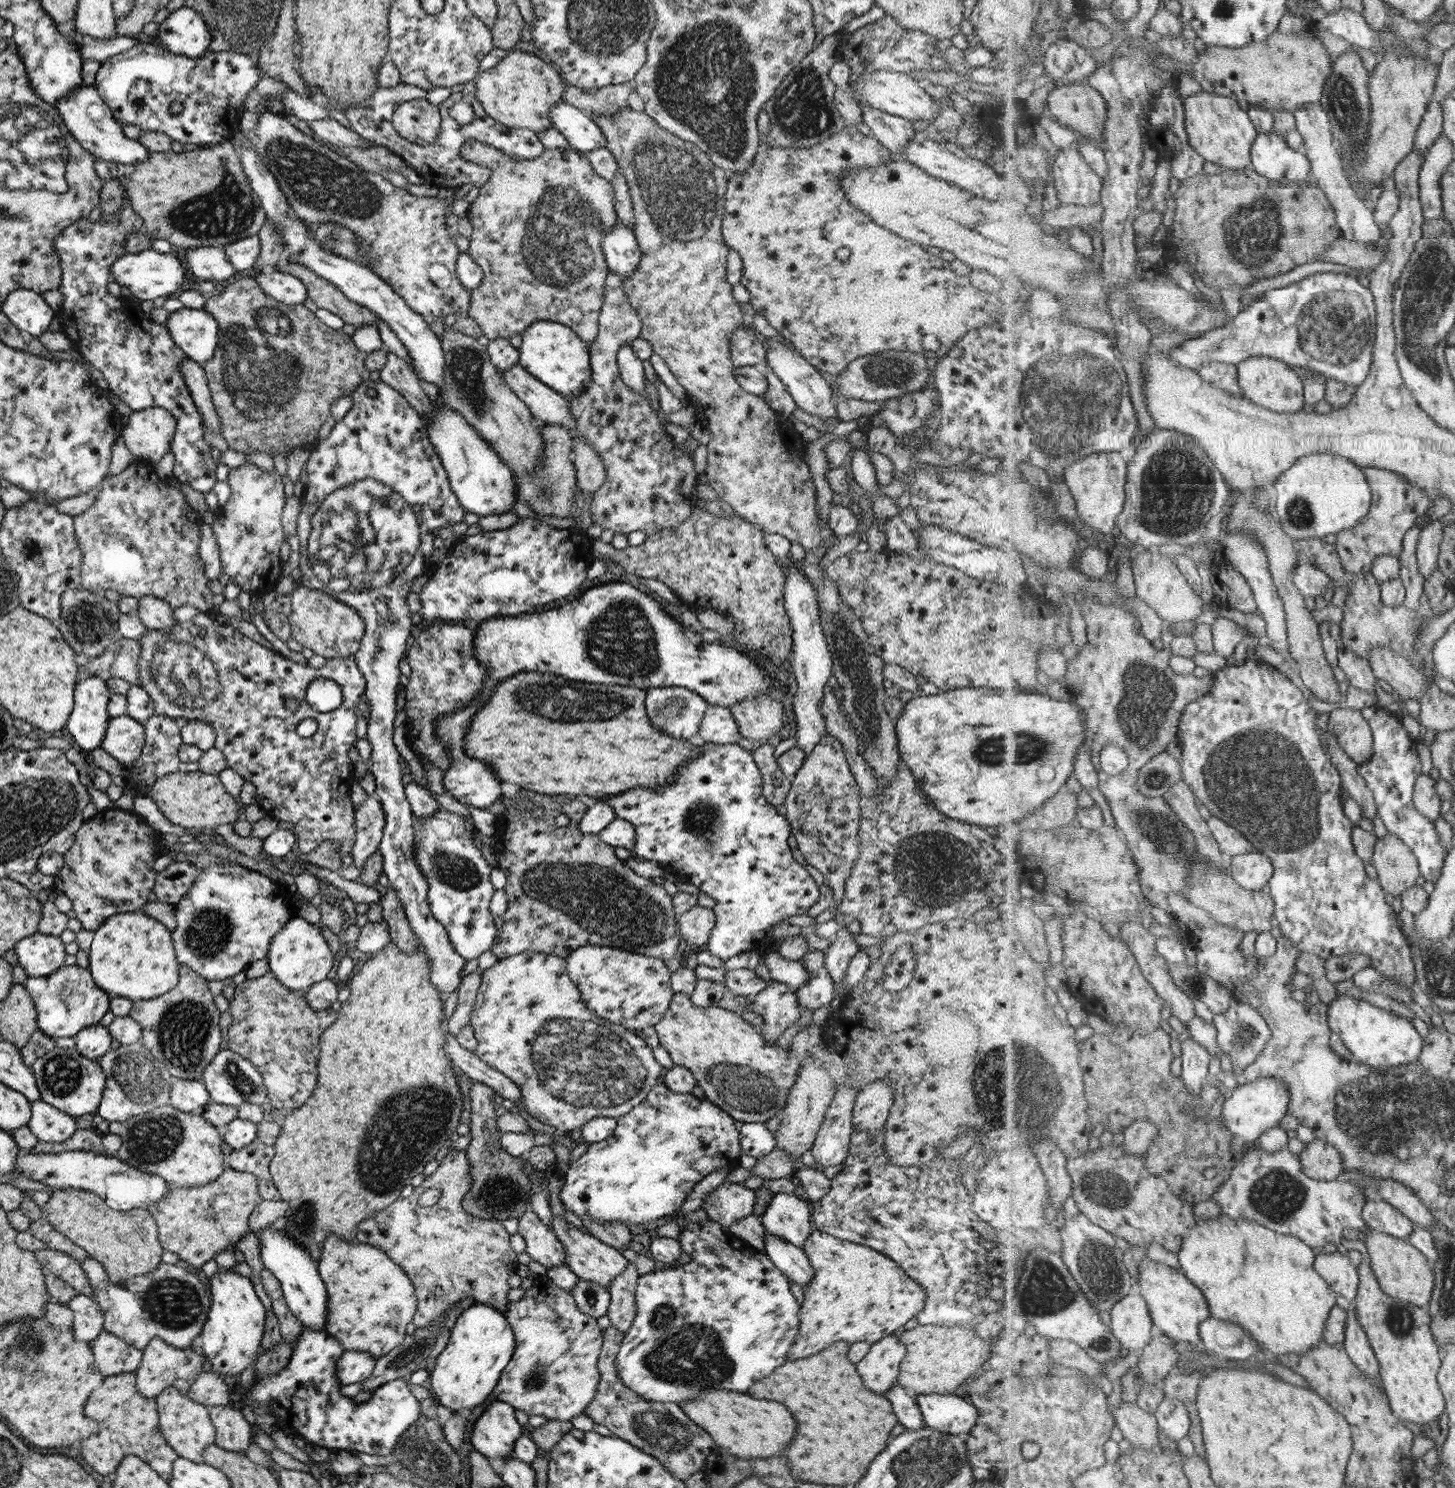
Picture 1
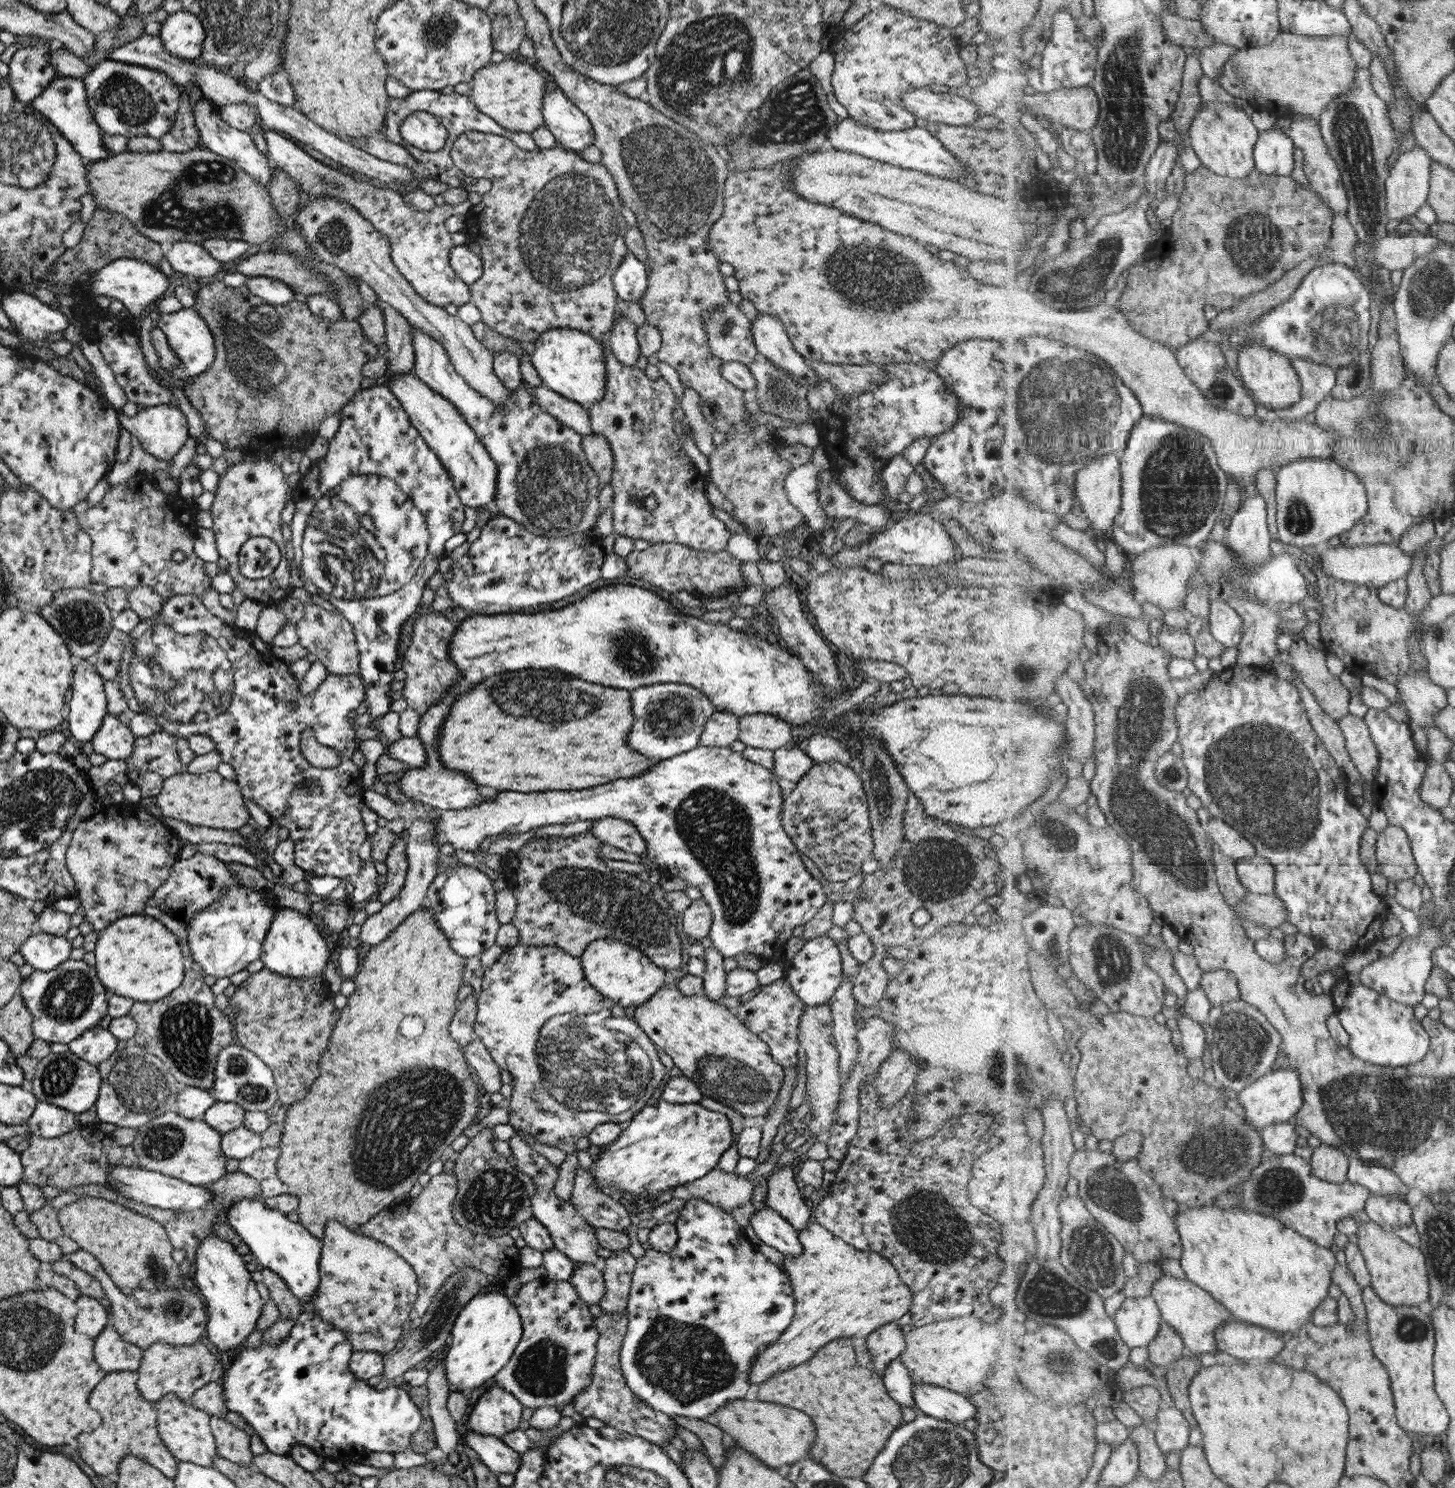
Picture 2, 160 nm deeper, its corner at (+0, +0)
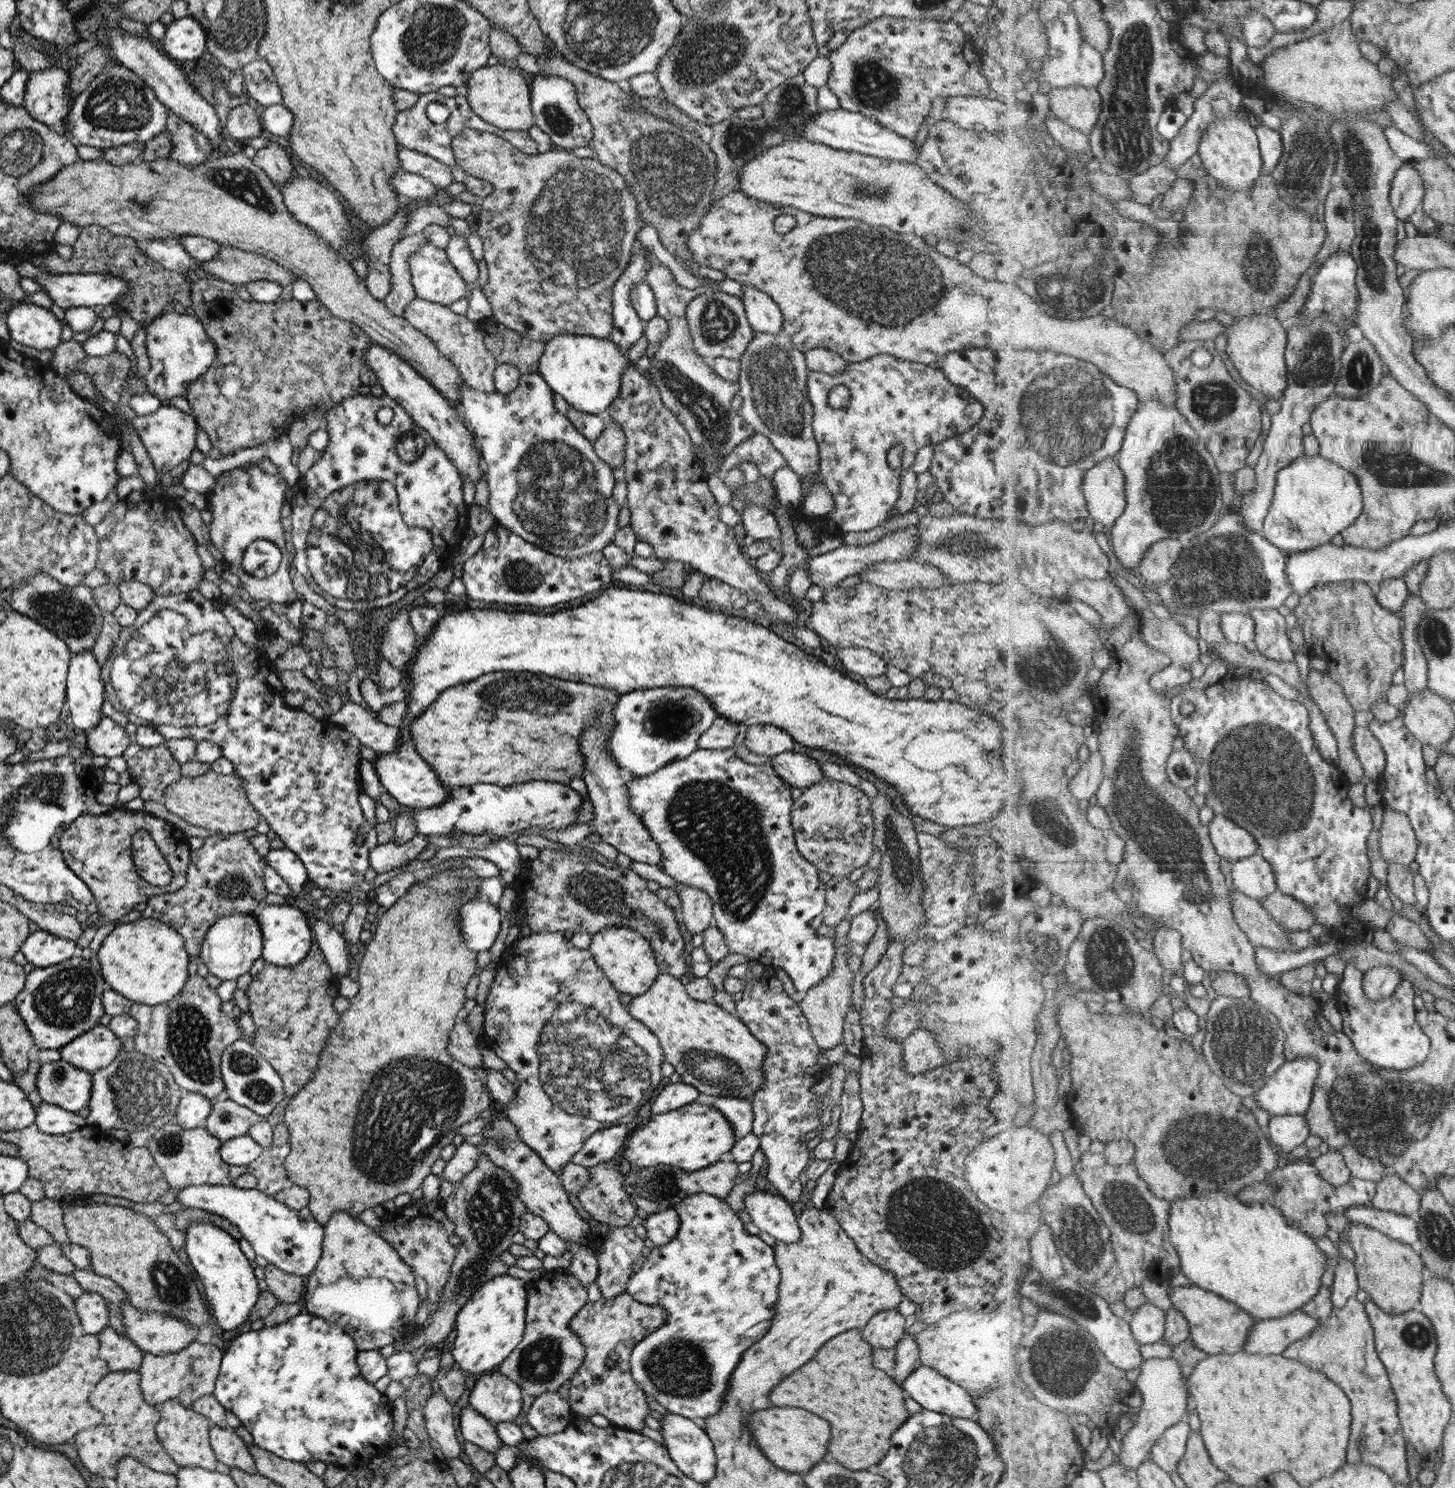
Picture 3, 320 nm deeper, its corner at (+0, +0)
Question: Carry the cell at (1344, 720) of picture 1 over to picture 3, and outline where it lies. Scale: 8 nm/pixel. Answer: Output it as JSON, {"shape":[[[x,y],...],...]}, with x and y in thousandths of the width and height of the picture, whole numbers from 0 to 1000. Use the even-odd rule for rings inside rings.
{"shape":[[[932,488],[930,493],[931,502],[936,514],[939,524],[948,524],[953,518],[953,509],[949,498],[940,488]]]}

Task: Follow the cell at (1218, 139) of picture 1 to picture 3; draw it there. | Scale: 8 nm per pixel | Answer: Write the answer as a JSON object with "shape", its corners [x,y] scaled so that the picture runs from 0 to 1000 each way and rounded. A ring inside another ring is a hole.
{"shape":[[[851,78],[838,79],[833,82],[827,89],[824,97],[824,105],[832,118],[836,120],[843,127],[860,128],[869,118],[869,107],[866,102],[866,93],[863,85],[858,81]]]}

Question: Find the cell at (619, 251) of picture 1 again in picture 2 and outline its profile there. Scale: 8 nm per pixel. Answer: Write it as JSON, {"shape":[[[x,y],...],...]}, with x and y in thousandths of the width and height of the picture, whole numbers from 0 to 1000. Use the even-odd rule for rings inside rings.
{"shape":[[[433,169],[429,171],[426,178],[421,184],[421,192],[423,201],[439,204],[441,198],[443,198],[445,189],[444,179]]]}

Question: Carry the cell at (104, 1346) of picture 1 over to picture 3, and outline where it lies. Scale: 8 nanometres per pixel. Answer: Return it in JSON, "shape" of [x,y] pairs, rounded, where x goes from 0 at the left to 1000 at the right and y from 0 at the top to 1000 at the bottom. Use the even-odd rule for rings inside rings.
{"shape":[[[73,891],[66,897],[66,899],[68,913],[72,914],[76,922],[80,922],[80,921],[95,922],[98,909],[86,897],[83,898],[76,892]]]}

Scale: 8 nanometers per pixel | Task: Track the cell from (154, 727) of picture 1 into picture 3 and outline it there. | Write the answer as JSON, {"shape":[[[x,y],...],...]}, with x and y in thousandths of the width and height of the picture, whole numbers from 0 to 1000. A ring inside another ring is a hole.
{"shape":[[[90,499],[84,505],[87,519],[96,528],[98,538],[111,538],[114,528],[123,524],[123,513],[117,507],[113,499],[109,501],[96,501]]]}

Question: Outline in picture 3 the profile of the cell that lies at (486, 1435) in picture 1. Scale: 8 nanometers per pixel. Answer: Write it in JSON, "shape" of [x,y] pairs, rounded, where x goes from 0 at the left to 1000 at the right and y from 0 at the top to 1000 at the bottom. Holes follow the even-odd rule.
{"shape":[[[343,921],[331,923],[322,938],[322,944],[331,950],[338,958],[353,956],[358,948],[357,931]]]}

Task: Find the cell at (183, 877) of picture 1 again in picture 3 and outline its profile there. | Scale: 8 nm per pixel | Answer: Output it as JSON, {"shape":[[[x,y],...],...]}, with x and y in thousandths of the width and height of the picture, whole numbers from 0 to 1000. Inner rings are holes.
{"shape":[[[144,560],[137,571],[131,572],[130,577],[128,593],[118,600],[102,603],[97,616],[119,623],[126,632],[130,644],[136,646],[142,625],[155,614],[173,613],[184,599],[181,596],[181,577],[175,573],[167,560],[157,560],[154,563],[151,560]]]}

